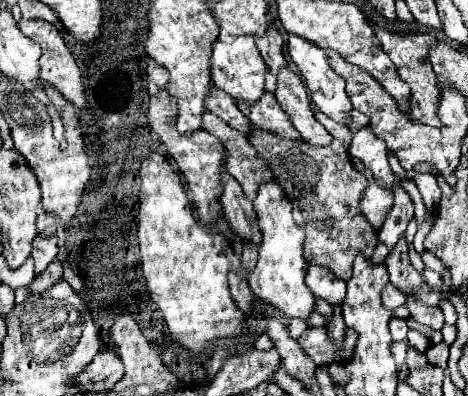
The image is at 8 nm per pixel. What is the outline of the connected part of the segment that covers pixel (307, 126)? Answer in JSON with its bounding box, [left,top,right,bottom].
[276,68,332,146]

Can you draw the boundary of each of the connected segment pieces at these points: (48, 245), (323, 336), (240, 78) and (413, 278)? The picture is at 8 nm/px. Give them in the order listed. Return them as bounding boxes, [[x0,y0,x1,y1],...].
[[32,236,58,276],[298,328,356,368],[212,36,266,104],[384,240,424,292]]

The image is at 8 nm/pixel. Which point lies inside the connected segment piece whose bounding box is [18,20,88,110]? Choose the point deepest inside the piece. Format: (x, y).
(59, 69)

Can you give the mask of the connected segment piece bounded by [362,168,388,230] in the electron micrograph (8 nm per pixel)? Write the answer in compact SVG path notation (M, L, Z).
M368 168L364 169L363 174L366 176L369 186L366 190L366 196L362 200L362 210L364 210L364 216L370 220L370 224L376 230L380 230L380 218L384 218L384 208L388 208L388 192L384 192L384 188L380 188L374 182Z

